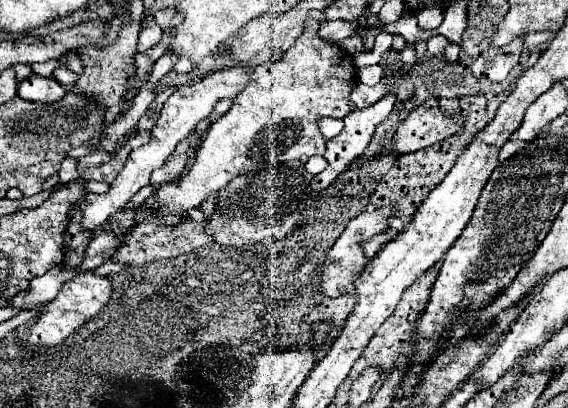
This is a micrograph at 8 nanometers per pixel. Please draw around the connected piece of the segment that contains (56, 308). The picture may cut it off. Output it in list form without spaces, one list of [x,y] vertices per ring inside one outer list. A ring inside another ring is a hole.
[[[80,271],[74,279],[66,281],[54,301],[44,305],[44,309],[16,329],[18,341],[28,345],[28,351],[36,351],[40,347],[58,347],[66,341],[66,337],[74,335],[88,319],[94,319],[112,297],[112,281],[110,277],[96,275],[94,271]]]

